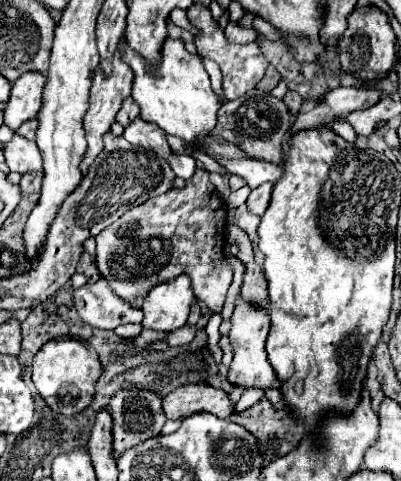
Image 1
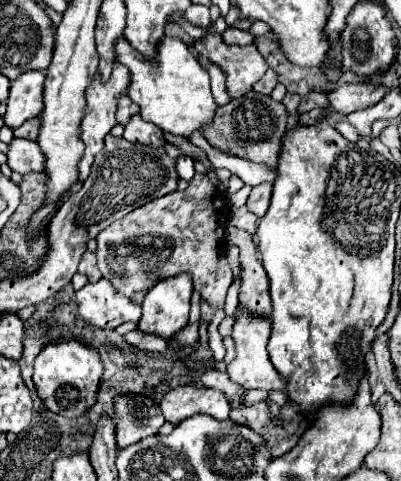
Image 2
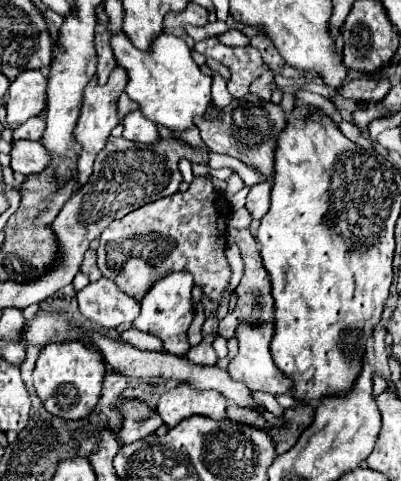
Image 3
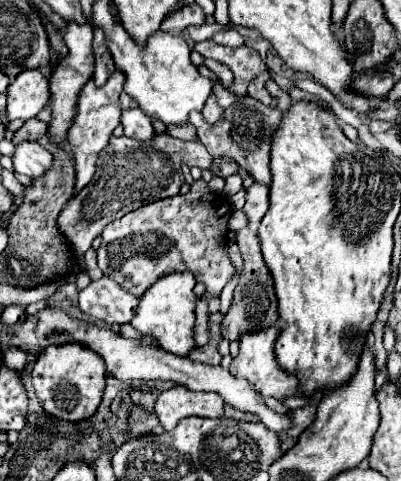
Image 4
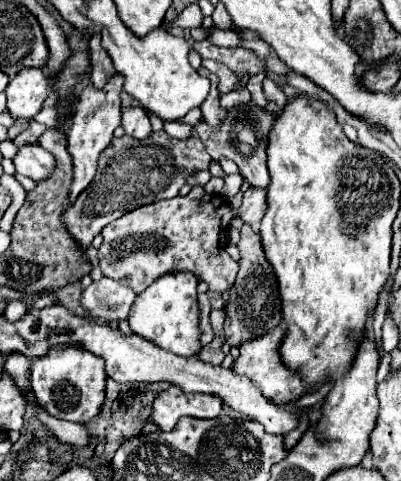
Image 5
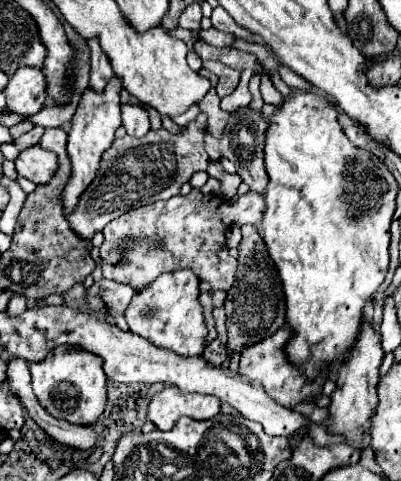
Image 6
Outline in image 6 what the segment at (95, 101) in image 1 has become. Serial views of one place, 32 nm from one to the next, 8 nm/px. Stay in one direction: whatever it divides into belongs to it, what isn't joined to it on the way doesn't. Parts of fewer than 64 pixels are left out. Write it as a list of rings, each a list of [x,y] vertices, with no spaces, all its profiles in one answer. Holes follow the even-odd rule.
[[[114,76],[106,84],[104,92],[94,92],[92,88],[86,88],[82,94],[82,100],[76,108],[76,114],[72,118],[72,126],[70,126],[67,137],[66,148],[71,160],[71,176],[70,182],[66,184],[68,188],[64,188],[64,200],[62,200],[66,214],[70,210],[74,210],[80,192],[84,192],[88,188],[88,184],[94,180],[94,176],[100,168],[100,156],[104,154],[106,148],[110,148],[110,144],[114,140],[114,132],[122,124],[120,122],[120,90],[122,90],[120,78]]]

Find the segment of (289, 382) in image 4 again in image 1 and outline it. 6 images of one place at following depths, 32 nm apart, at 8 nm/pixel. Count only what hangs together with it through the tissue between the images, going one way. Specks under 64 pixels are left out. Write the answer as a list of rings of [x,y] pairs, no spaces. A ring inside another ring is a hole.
[[[240,294],[236,296],[236,304],[234,304],[234,312],[230,316],[230,346],[232,346],[232,364],[228,370],[228,380],[242,384],[242,386],[258,386],[258,388],[278,388],[280,382],[268,362],[264,344],[266,344],[266,336],[268,336],[268,328],[270,328],[270,316],[264,308],[256,308],[256,304],[248,304]]]

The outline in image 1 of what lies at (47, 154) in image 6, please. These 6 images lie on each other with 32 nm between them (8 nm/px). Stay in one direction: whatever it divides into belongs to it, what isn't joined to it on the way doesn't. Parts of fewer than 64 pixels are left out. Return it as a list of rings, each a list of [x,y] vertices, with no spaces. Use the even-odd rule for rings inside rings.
[[[14,134],[14,138],[4,144],[4,158],[12,172],[26,174],[42,170],[42,156],[38,146],[32,140],[24,140],[20,134]]]

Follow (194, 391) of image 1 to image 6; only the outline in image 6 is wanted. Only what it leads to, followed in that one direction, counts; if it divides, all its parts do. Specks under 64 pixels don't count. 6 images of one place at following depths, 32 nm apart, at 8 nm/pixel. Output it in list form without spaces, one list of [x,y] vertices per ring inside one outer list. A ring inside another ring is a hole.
[[[166,386],[162,392],[158,392],[148,404],[148,420],[152,420],[158,430],[172,430],[182,416],[194,420],[210,420],[218,412],[220,400],[216,400],[216,396],[182,394],[172,386]]]

